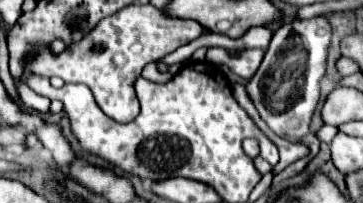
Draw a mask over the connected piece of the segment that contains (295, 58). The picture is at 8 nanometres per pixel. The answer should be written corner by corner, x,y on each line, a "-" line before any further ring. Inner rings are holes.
323,16
293,24
285,22
275,30
257,74
247,84
247,92
261,118
285,140
297,142
309,132
309,122
319,100
319,80
325,74
329,40
331,28

